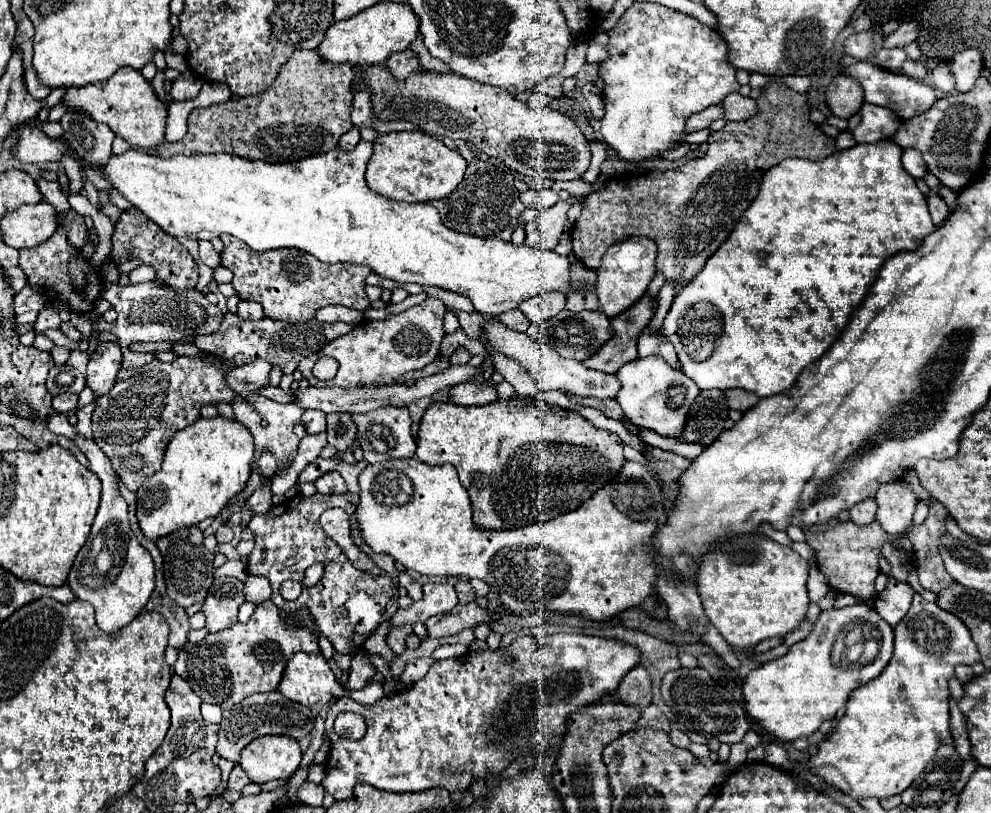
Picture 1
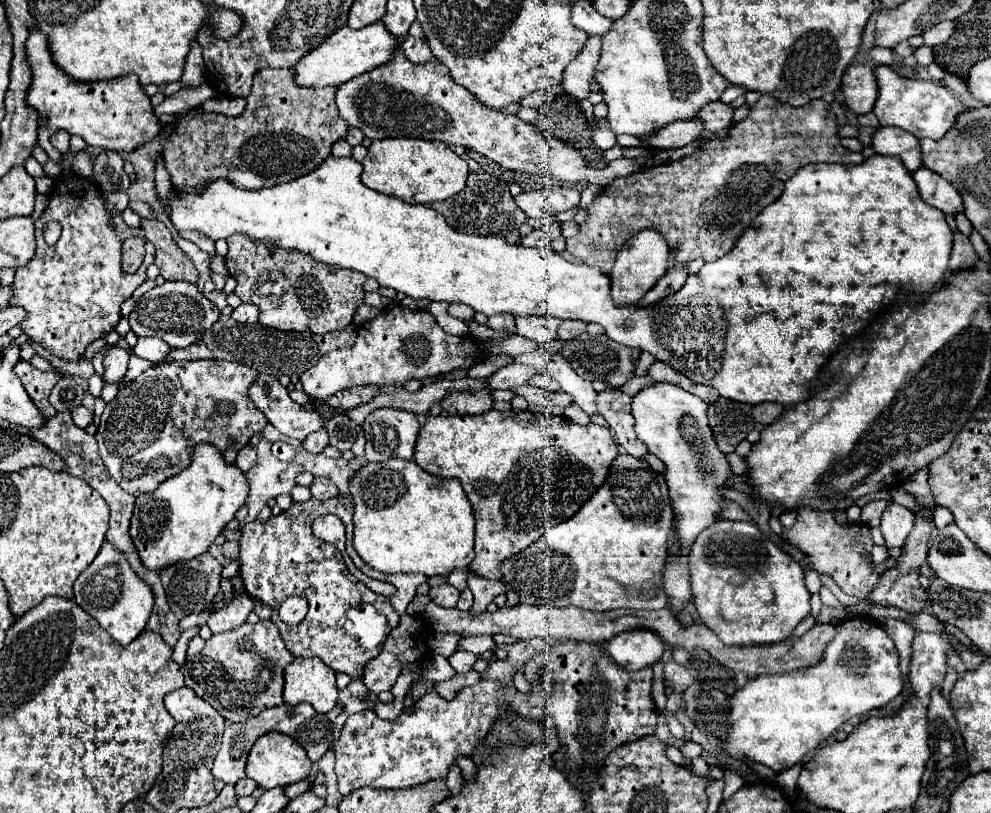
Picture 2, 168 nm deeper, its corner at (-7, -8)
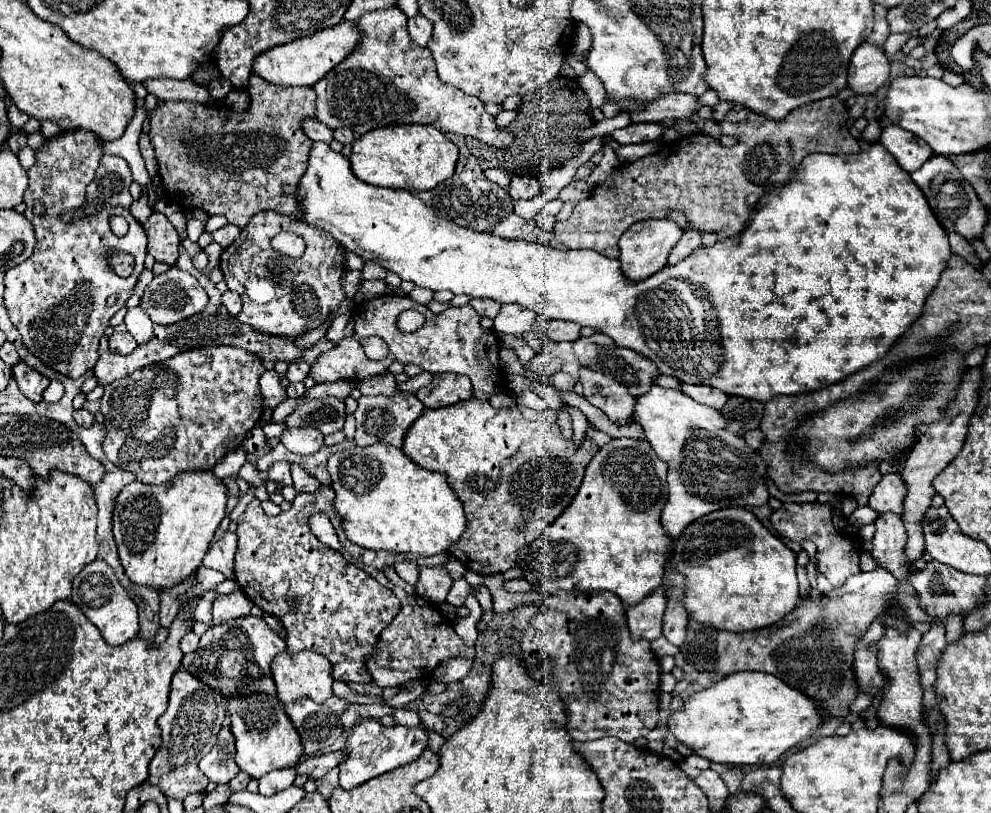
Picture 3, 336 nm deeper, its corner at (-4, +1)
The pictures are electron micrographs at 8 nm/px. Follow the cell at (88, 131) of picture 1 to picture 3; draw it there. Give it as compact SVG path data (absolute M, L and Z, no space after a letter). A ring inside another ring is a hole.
M102 156L100 166L102 170L96 170L96 178L86 188L86 206L66 212L66 220L78 220L80 216L96 216L106 206L128 208L132 204L132 172L126 160L118 156Z

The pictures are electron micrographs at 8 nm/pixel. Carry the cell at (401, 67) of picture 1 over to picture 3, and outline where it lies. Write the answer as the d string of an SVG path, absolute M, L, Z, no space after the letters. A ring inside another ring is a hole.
M418 14L414 18L408 18L408 32L410 32L410 36L416 44L426 46L426 42L432 36L432 22L422 14Z

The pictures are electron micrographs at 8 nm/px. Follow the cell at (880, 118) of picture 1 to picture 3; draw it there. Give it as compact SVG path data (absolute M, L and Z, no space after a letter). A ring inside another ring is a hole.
M894 124L886 126L880 136L882 146L896 158L898 166L906 172L916 172L934 152L920 140L918 136L912 136L912 132L904 132L902 128L896 128Z

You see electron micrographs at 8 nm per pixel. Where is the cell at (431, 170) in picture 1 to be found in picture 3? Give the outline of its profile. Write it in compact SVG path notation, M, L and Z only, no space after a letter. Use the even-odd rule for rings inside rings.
M402 124L376 128L362 134L352 144L350 166L356 178L372 186L402 190L432 190L452 176L458 160L458 148L444 132L430 124Z

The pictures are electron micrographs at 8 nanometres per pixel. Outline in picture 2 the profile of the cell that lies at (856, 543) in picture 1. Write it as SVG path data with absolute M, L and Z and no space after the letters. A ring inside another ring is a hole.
M799 509L797 523L793 529L783 531L783 539L797 547L807 555L811 565L819 573L827 573L835 579L835 583L849 595L859 599L871 595L875 585L879 583L879 573L871 563L871 531L863 523L847 523L839 525L831 513L815 513L813 509Z

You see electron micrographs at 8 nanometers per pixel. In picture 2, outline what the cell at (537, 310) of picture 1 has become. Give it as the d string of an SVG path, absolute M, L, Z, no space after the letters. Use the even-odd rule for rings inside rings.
M517 317L517 333L533 339L537 343L545 343L545 341L553 341L557 337L557 329L561 325L561 319L557 317Z

